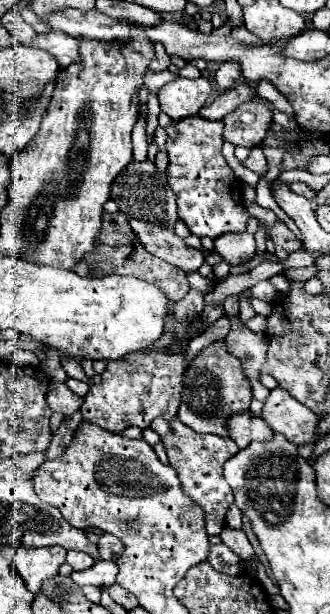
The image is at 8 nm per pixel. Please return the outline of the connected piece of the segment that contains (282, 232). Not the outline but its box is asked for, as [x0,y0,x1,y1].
[272,221,300,261]

